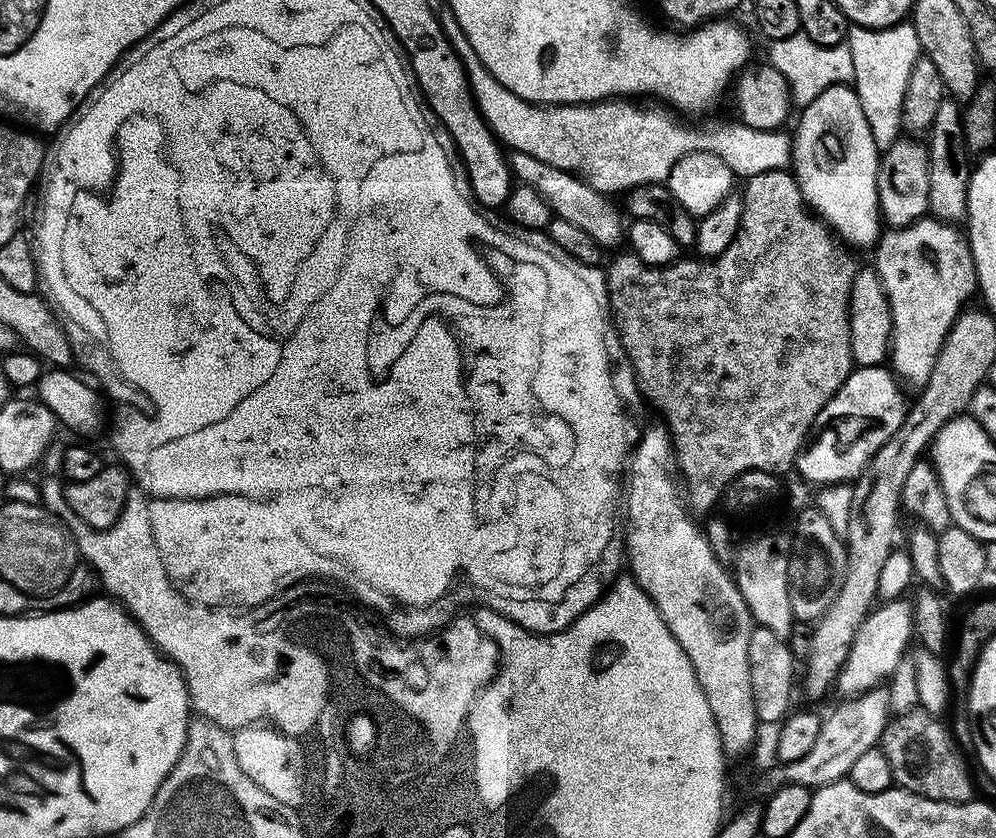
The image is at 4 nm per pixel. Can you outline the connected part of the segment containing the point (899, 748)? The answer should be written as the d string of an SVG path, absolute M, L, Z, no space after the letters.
M913 707L913 712L904 712L900 717L889 719L880 736L879 747L890 762L892 779L899 787L931 800L945 800L965 804L973 799L972 780L968 777L968 764L956 749L952 736L923 708Z

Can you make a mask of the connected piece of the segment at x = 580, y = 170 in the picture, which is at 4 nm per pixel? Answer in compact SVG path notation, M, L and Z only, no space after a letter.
M446 6L441 7L438 19L446 38L458 52L460 62L468 78L469 91L473 100L489 128L509 148L522 154L530 154L530 158L538 158L538 162L546 162L550 166L558 166L558 170L569 172L582 182L589 184L594 190L605 194L623 193L625 190L639 188L641 184L664 184L672 167L686 154L695 152L713 152L726 166L730 166L733 177L747 178L754 174L762 174L775 168L787 169L788 155L792 152L792 144L788 141L787 131L754 130L750 126L733 122L733 124L683 124L675 115L667 116L660 108L639 108L636 102L628 98L609 98L603 102L591 104L533 104L521 98L504 86L482 65L475 53L462 26L458 26L458 18Z

